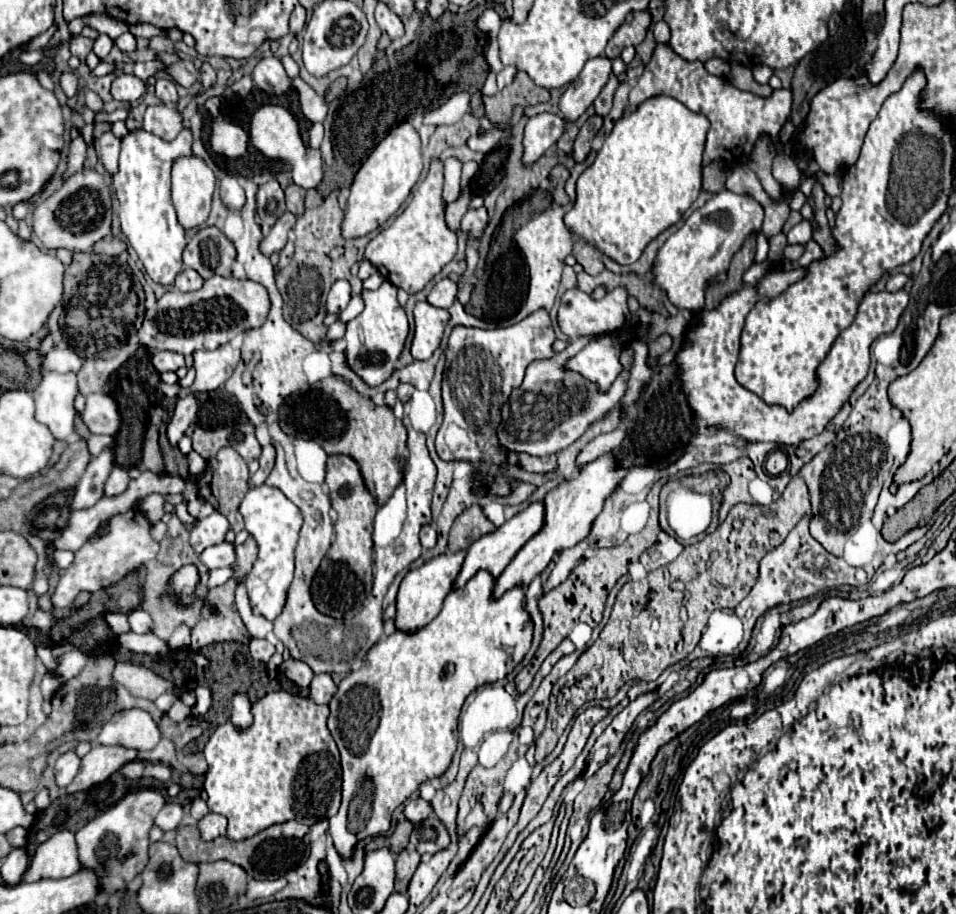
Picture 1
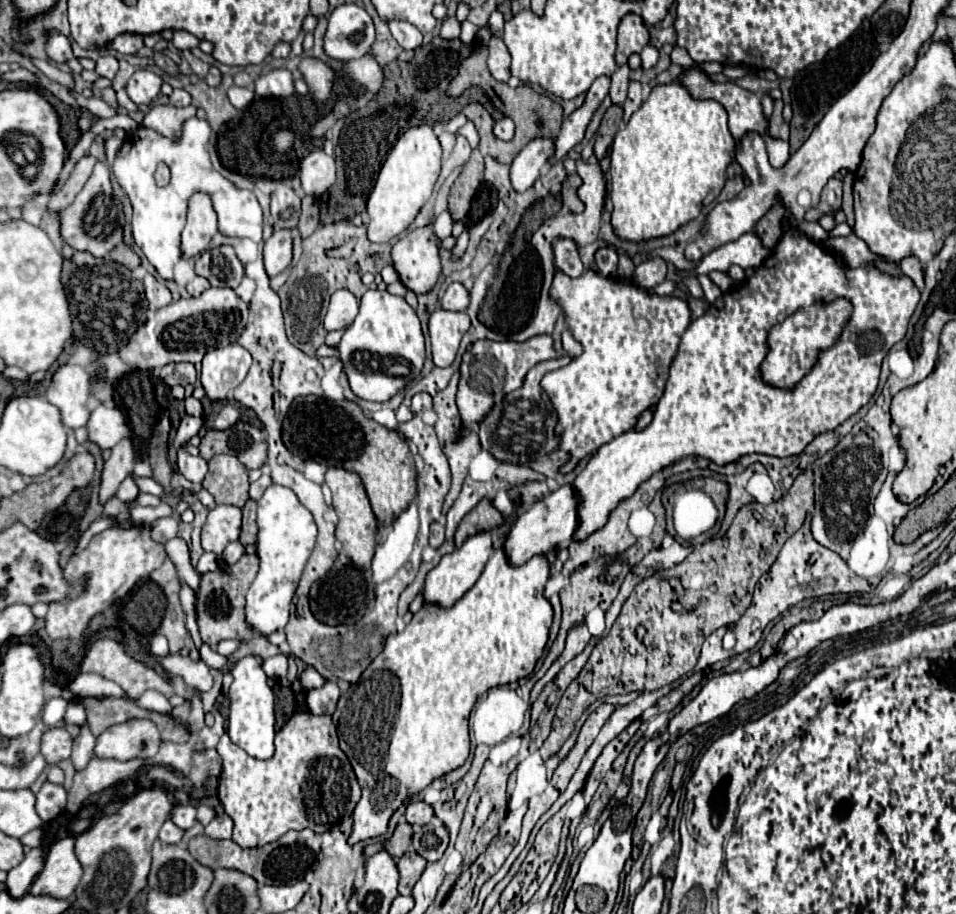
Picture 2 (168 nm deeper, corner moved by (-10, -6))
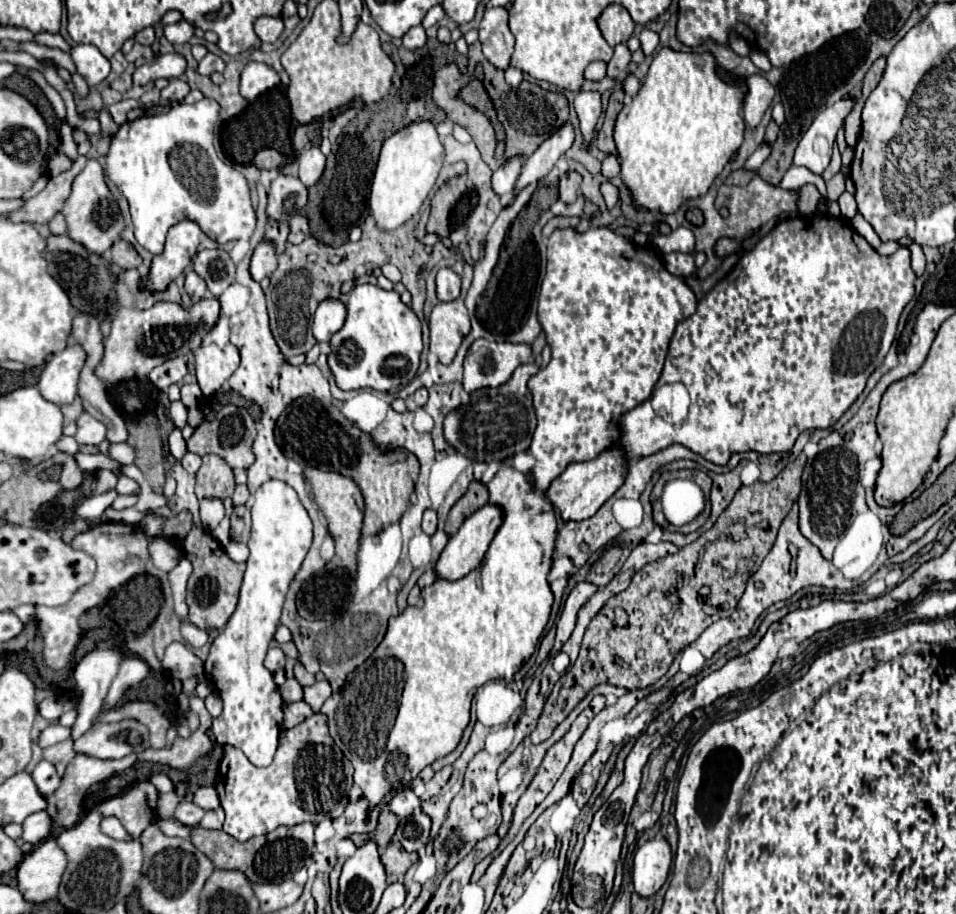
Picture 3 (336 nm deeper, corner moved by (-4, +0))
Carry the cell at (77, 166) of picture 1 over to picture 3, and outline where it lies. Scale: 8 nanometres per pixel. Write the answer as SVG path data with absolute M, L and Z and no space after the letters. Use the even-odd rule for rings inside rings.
M78 156L74 160L74 166L58 176L52 176L48 180L48 186L34 198L30 198L26 202L24 208L6 214L10 220L20 220L20 222L36 222L36 224L48 224L54 214L58 214L62 210L62 204L66 202L66 198L70 196L70 184L76 178L76 174L84 168L84 164L88 162L88 158Z

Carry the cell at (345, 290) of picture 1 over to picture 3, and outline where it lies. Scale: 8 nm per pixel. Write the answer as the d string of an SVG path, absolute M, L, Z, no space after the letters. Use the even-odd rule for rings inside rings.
M324 298L312 320L312 332L318 342L328 342L334 332L338 332L346 318L346 304L338 298Z

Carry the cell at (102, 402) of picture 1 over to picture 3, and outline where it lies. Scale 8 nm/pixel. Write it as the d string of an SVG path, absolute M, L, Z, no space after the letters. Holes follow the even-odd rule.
M84 412L78 418L78 432L76 432L78 444L98 446L104 438L106 438L106 426L100 420L96 420L94 416L90 416L88 412Z

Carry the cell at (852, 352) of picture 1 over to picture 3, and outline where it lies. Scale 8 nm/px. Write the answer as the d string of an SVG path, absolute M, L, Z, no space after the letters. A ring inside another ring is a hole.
M812 214L812 216L794 216L788 220L778 222L756 246L754 250L746 252L740 262L736 264L736 268L726 274L700 302L696 312L688 318L682 320L676 326L676 332L670 340L670 350L666 356L666 364L660 376L658 386L662 384L672 384L672 382L682 382L692 398L688 416L680 422L680 424L670 424L666 420L662 420L652 406L636 406L634 410L626 412L624 416L620 416L620 420L616 420L616 426L620 428L620 436L616 438L616 444L610 444L610 448L624 448L624 452L628 452L628 462L634 458L644 458L644 456L652 456L664 448L668 448L670 444L682 444L686 448L690 448L692 452L700 454L702 458L706 458L712 464L724 466L732 454L736 452L746 452L746 450L754 450L760 454L768 454L768 452L790 452L796 438L804 432L804 430L814 430L814 428L830 428L832 424L836 424L836 420L852 406L852 402L864 392L866 380L868 376L876 370L876 366L882 364L886 352L890 350L890 344L896 336L896 326L898 326L898 318L904 310L904 306L912 300L914 296L914 280L916 274L910 268L910 252L908 248L900 248L898 252L894 252L892 256L878 256L876 250L860 236L852 230L850 222L844 218L844 222L840 218L830 218L830 216L820 216L820 214Z

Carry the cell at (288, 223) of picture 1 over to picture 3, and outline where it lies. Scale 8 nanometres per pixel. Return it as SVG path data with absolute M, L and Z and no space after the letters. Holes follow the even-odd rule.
M262 240L254 254L252 254L252 262L250 262L250 272L254 280L262 280L266 276L270 276L278 266L278 258L276 258L276 248L270 240Z

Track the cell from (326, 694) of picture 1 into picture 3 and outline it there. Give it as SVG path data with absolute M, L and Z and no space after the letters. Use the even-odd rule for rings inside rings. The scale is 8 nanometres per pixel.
M320 680L320 682L304 688L304 702L310 704L310 708L314 712L320 712L322 704L330 698L330 694L332 694L332 688L330 688L328 680Z

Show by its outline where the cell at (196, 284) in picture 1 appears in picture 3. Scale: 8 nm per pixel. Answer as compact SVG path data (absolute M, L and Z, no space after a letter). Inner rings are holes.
M188 272L188 274L186 274L184 290L188 292L190 298L204 298L204 296L208 294L208 288L206 288L204 280L202 280L196 272Z

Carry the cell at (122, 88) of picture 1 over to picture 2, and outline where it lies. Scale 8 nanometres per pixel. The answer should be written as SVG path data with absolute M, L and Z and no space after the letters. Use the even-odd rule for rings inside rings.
M138 70L134 76L128 80L128 96L136 104L150 104L162 86L162 76L150 72L150 70Z

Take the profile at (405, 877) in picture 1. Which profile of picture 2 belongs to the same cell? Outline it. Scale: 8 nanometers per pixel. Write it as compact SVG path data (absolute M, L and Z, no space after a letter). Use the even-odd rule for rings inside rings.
M408 850L404 856L400 856L396 860L396 868L400 872L400 884L398 884L398 892L408 896L412 894L414 884L418 882L418 878L422 876L426 866L426 860L422 856L418 856L414 850Z

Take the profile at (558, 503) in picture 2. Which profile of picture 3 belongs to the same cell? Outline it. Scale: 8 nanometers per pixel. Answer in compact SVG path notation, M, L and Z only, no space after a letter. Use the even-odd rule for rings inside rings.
M604 450L594 460L570 464L546 490L546 500L554 506L564 522L568 520L586 520L596 514L596 510L622 486L626 476L628 462L624 460L622 450Z

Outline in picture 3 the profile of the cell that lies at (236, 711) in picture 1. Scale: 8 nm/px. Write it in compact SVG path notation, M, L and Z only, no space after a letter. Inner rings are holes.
M268 480L264 482L256 494L254 494L254 506L252 506L252 538L248 542L250 556L246 560L246 572L244 582L240 588L240 600L230 616L226 628L222 634L212 642L210 656L204 664L206 676L214 682L222 702L224 710L222 714L212 722L212 732L220 744L232 744L240 748L248 760L254 766L268 766L274 758L276 744L278 744L278 732L282 728L282 698L278 692L278 686L274 684L272 672L264 668L264 656L268 650L270 640L274 638L276 626L280 622L280 612L284 604L284 596L288 592L288 586L292 578L296 576L306 552L312 544L312 520L306 512L306 508L300 504L294 488L280 480Z

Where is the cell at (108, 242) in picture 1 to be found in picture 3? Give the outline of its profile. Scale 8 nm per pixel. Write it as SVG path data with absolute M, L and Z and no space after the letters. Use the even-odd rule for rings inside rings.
M118 240L114 246L112 246L112 260L118 264L118 266L124 266L124 268L138 268L142 264L142 258L138 256L138 252L134 250L134 246L130 246L128 242L124 240Z

